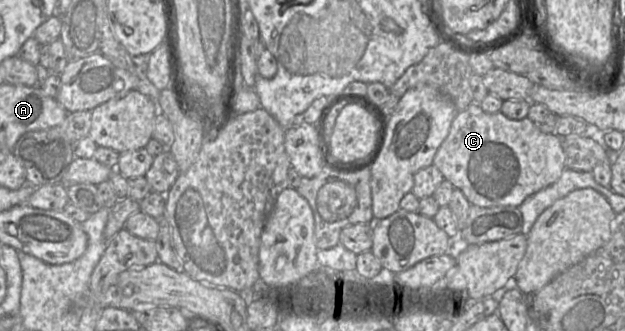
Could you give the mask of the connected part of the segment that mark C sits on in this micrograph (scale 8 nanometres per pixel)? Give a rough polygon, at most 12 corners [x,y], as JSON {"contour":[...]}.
{"contour":[[472,103],[433,164],[471,205],[519,207],[566,169],[558,135]]}

